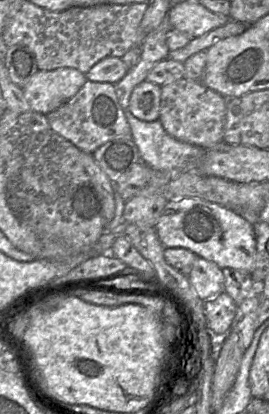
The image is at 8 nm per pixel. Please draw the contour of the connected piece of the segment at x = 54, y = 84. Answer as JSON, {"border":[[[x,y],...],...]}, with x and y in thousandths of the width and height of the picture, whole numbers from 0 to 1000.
{"border":[[[275,164],[141,167],[82,217],[115,266],[175,278],[264,239],[316,198],[316,181]]]}

